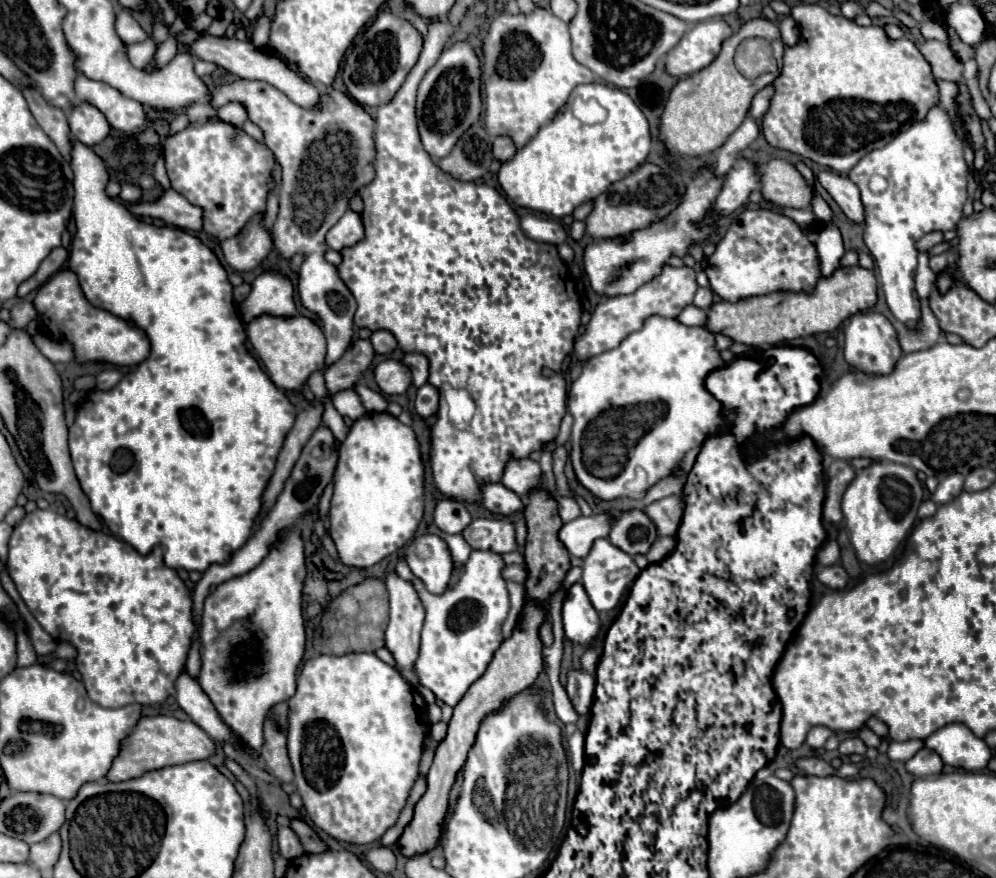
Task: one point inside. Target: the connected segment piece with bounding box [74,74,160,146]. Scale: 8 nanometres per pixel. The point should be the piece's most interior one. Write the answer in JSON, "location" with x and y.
{"location":[123,113]}

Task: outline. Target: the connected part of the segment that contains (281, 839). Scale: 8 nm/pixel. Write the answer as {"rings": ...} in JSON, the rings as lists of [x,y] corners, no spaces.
{"rings":[[[286,826],[278,828],[278,848],[280,848],[280,854],[284,858],[288,858],[288,860],[304,854],[304,848],[302,848],[298,836],[290,828],[286,828]]]}

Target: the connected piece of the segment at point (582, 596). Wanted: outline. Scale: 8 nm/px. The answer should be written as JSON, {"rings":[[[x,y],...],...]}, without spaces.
{"rings":[[[574,584],[566,592],[562,606],[562,622],[564,622],[566,638],[576,644],[590,646],[598,638],[600,616],[592,608],[582,584]]]}

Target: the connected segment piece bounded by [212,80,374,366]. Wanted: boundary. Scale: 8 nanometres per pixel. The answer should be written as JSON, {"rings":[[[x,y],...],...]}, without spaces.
{"rings":[[[256,80],[220,86],[212,94],[212,104],[220,108],[226,102],[242,102],[248,108],[250,120],[264,130],[266,146],[282,166],[282,184],[278,188],[280,212],[272,238],[280,256],[292,258],[298,252],[306,256],[300,266],[298,292],[302,304],[320,318],[328,340],[324,364],[330,366],[344,354],[354,336],[357,303],[338,278],[336,266],[324,260],[324,236],[348,210],[348,200],[374,178],[374,120],[344,92],[330,90],[322,98],[320,110],[306,110],[288,100],[280,90]]]}

